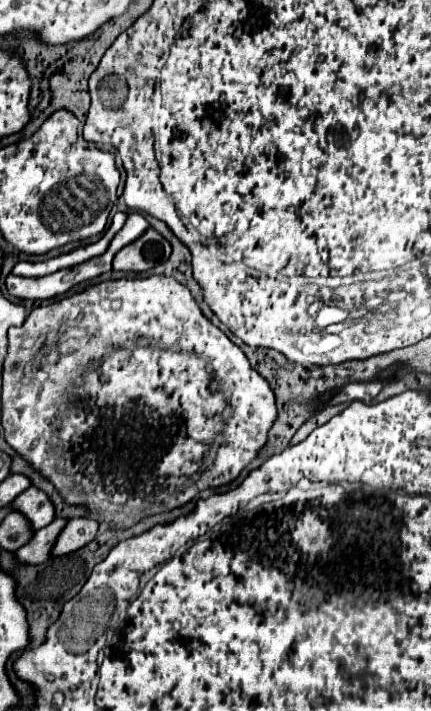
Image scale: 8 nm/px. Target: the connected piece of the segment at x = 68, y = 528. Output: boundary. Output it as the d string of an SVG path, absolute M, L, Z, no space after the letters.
M72 518L62 528L56 544L52 546L52 556L64 556L70 552L80 550L88 542L94 540L98 530L98 522L92 518Z

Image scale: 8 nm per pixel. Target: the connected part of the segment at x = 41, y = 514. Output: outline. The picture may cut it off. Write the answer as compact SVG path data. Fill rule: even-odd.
M28 488L20 496L16 496L10 504L14 512L20 512L30 522L30 528L36 532L44 526L48 526L54 520L54 506L46 498L46 494L38 488Z

